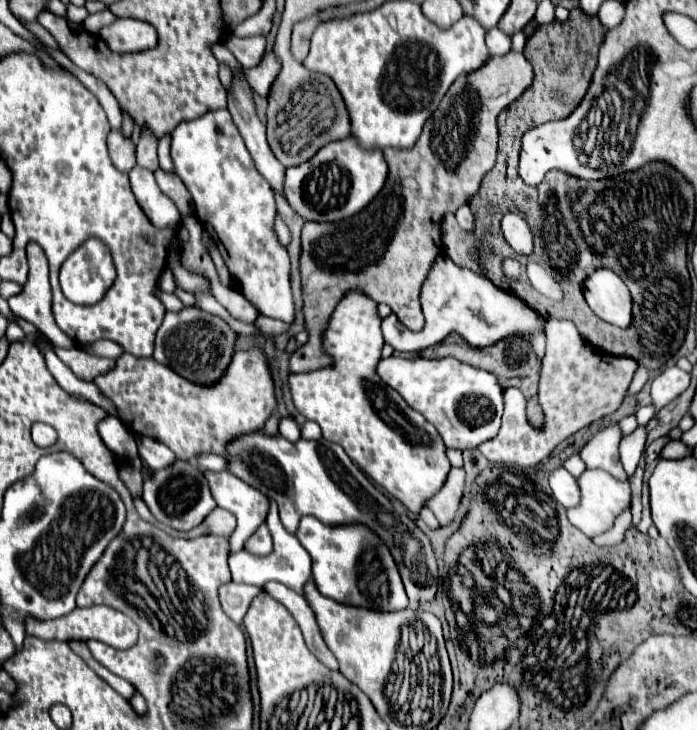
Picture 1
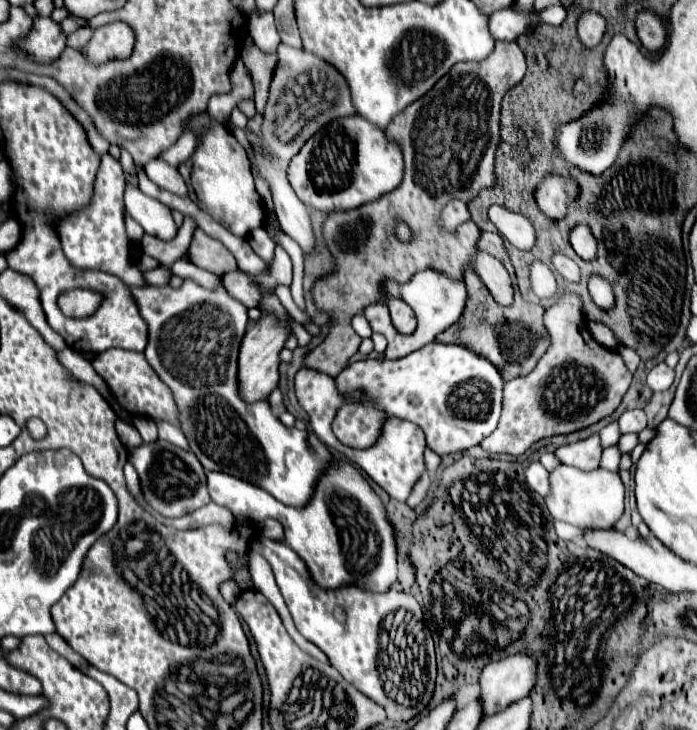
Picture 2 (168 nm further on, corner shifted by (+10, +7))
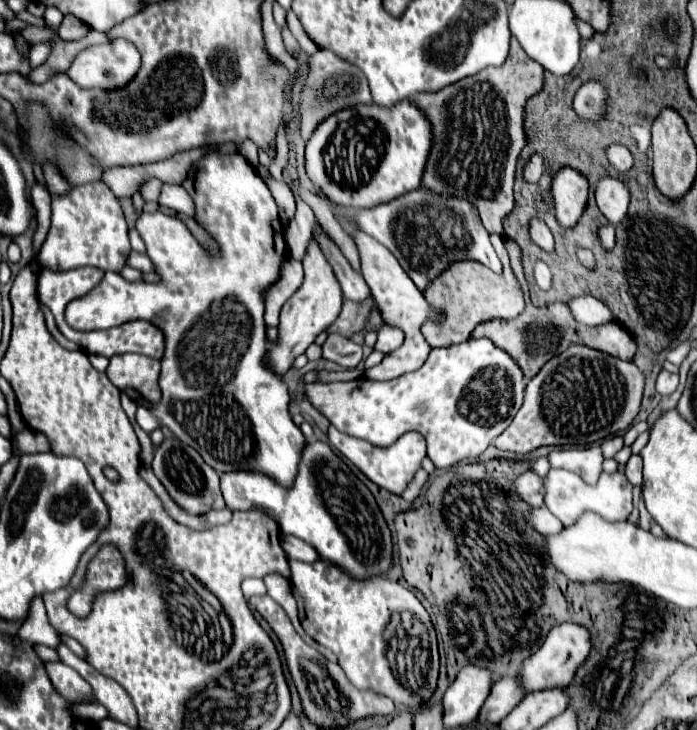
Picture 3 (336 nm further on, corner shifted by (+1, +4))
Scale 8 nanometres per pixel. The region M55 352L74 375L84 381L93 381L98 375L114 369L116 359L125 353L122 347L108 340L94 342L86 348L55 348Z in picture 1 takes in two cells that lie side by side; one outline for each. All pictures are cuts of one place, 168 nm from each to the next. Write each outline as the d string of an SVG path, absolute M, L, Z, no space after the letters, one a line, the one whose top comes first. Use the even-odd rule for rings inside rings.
M108 340L94 342L86 346L86 348L83 348L83 350L92 355L99 355L99 357L112 358L115 360L118 359L122 353L125 353L122 347Z
M79 346L68 350L55 348L55 352L60 360L72 370L74 375L84 381L93 381L98 375L108 373L108 371L114 369L116 363L115 359L92 355L84 351L83 348L79 348Z

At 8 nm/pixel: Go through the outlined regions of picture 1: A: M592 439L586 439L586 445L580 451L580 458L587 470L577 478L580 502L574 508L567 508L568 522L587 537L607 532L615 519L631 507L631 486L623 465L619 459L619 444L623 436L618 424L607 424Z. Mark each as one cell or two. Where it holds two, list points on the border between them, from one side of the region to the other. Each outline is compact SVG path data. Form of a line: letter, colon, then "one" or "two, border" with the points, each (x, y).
A: two, border (587, 470), (593, 468), (603, 469), (616, 478), (627, 480)

